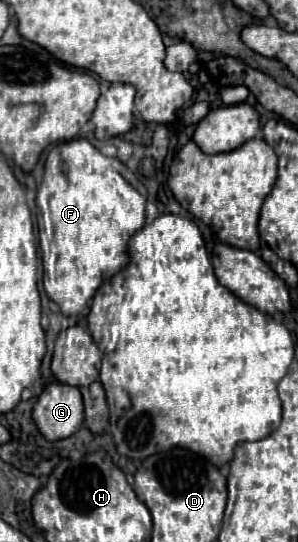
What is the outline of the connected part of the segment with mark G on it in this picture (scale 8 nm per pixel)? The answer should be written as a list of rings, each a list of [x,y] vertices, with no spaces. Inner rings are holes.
[[[53,382],[33,406],[33,420],[49,440],[63,440],[83,426],[83,398],[75,386]]]

